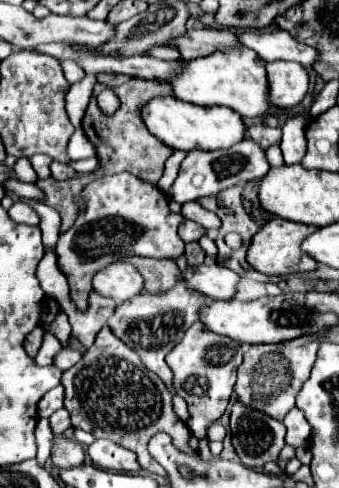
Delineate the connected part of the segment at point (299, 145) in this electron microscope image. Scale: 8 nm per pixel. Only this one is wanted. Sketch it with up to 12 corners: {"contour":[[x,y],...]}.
{"contour":[[290,115],[280,149],[286,163],[306,153],[304,115]]}

